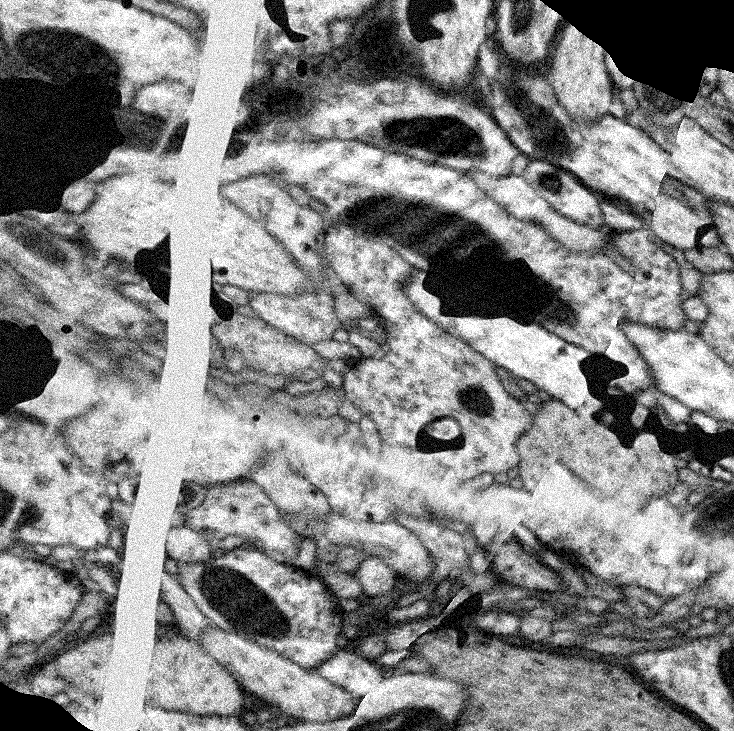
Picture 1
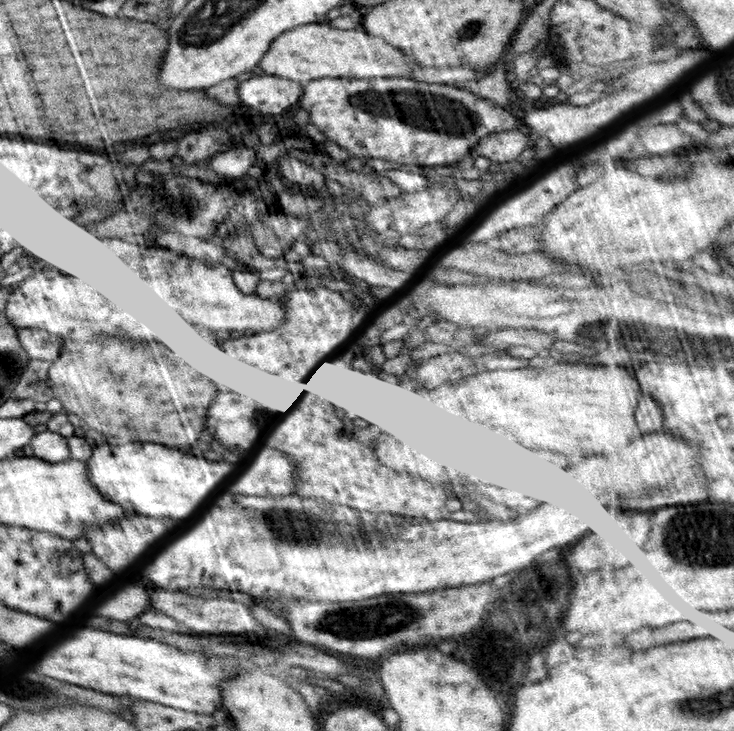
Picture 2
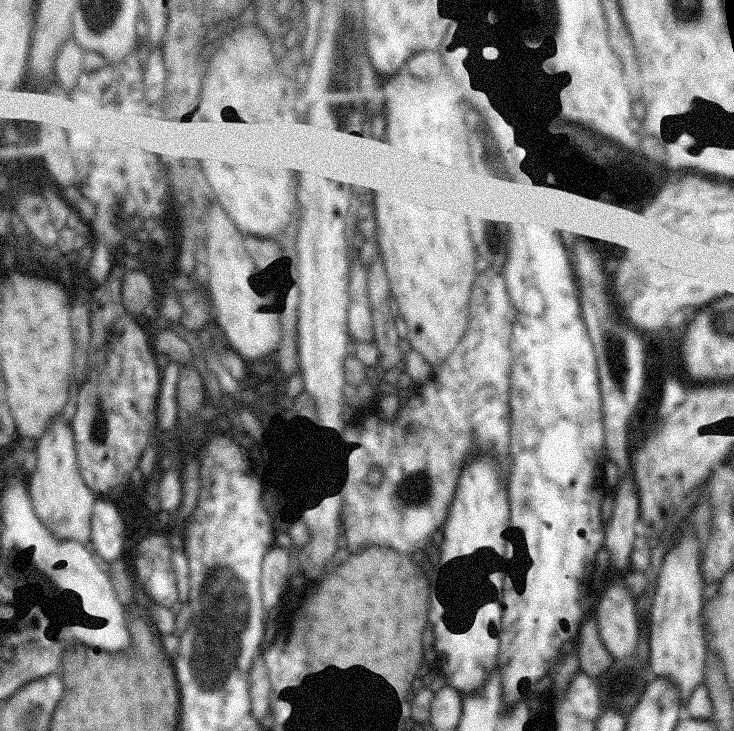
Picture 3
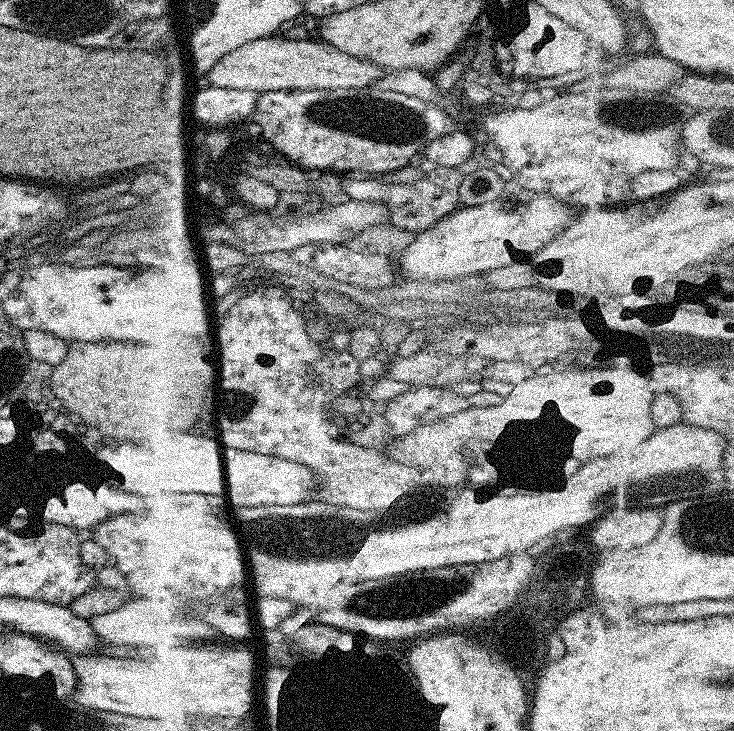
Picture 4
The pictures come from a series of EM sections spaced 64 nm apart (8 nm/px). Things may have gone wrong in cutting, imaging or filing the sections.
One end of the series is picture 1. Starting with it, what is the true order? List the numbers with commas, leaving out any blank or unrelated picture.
1, 4, 2, 3

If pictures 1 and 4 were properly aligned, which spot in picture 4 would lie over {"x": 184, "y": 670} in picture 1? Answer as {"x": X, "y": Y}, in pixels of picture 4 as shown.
{"x": 399, "y": 34}

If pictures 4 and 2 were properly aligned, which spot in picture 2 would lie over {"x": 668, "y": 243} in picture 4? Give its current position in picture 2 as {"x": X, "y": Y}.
{"x": 686, "y": 205}

